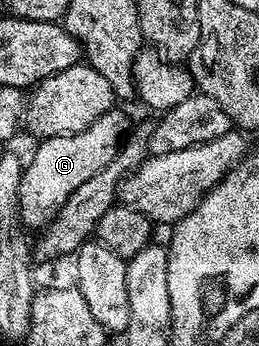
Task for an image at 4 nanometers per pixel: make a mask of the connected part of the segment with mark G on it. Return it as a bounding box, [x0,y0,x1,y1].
[20,108,130,231]

